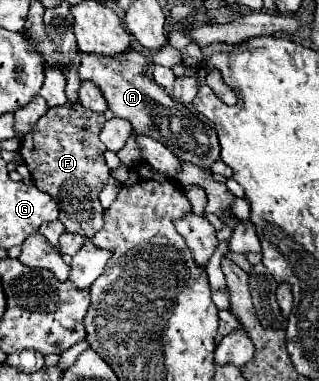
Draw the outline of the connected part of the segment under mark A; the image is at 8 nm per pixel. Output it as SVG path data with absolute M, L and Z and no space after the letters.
M133 49L127 55L119 55L119 57L89 55L89 53L79 53L79 55L81 55L79 77L83 81L85 79L93 81L103 91L103 95L107 97L109 109L117 117L127 119L137 133L155 137L155 141L163 141L163 145L167 145L167 149L171 149L179 159L195 163L201 169L211 169L211 165L219 159L219 151L221 151L213 123L203 117L199 119L183 103L177 103L153 79L141 75L143 67L147 65L145 55Z

